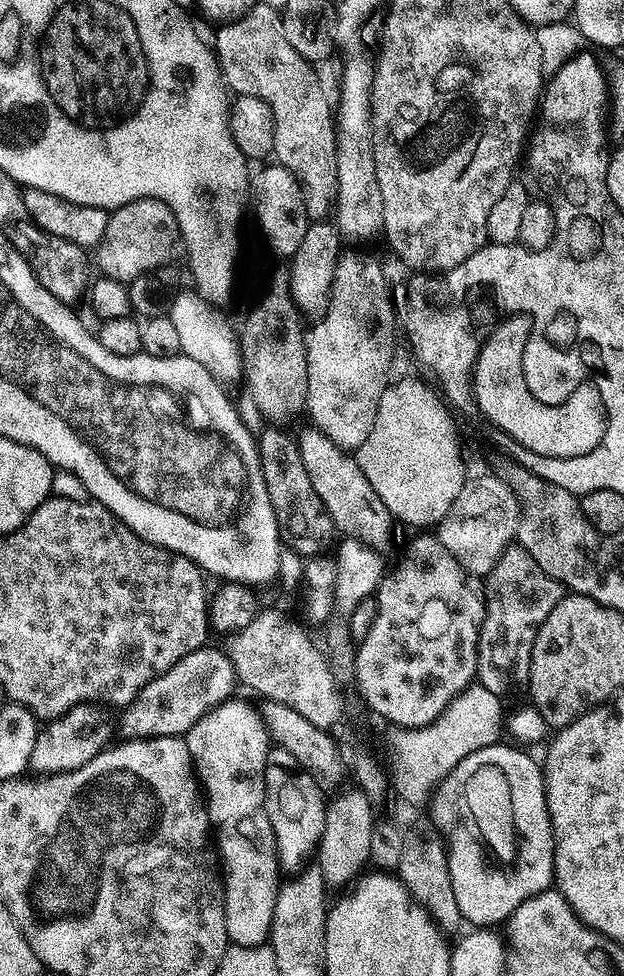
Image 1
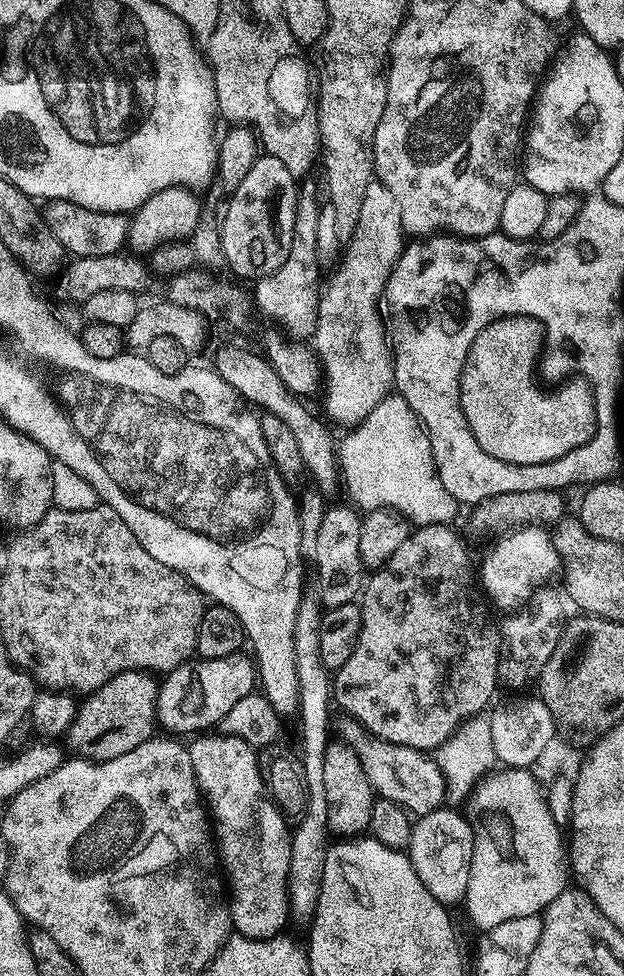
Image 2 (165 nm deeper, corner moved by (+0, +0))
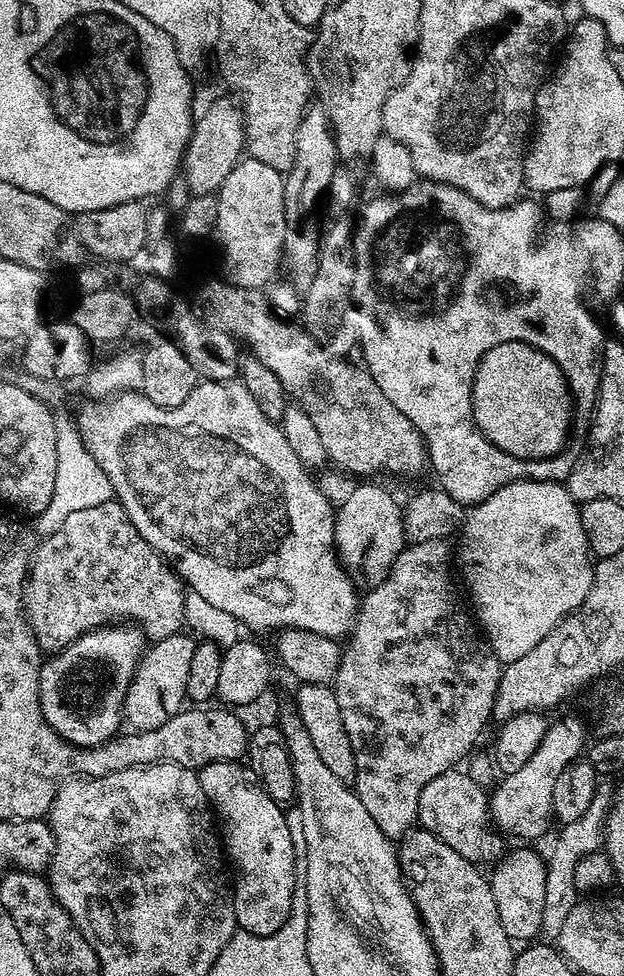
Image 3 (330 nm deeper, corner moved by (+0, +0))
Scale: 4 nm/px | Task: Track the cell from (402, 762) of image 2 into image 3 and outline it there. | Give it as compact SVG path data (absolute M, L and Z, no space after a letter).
M453 770L438 774L438 778L430 778L430 782L422 786L422 794L418 794L416 818L419 827L442 838L442 842L446 842L450 850L458 850L458 854L462 854L462 858L466 858L471 864L491 865L505 855L505 837L490 823L489 793L481 784L474 782L467 771Z

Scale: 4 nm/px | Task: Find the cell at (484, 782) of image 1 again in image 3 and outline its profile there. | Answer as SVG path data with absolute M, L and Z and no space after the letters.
M520 847L524 848L518 849L517 852L509 851L491 869L493 872L490 872L490 883L494 902L498 906L498 918L502 918L502 930L506 930L513 942L532 942L541 935L542 910L546 910L546 882L549 870L543 855L540 857L538 853L531 852L528 849L531 847Z

